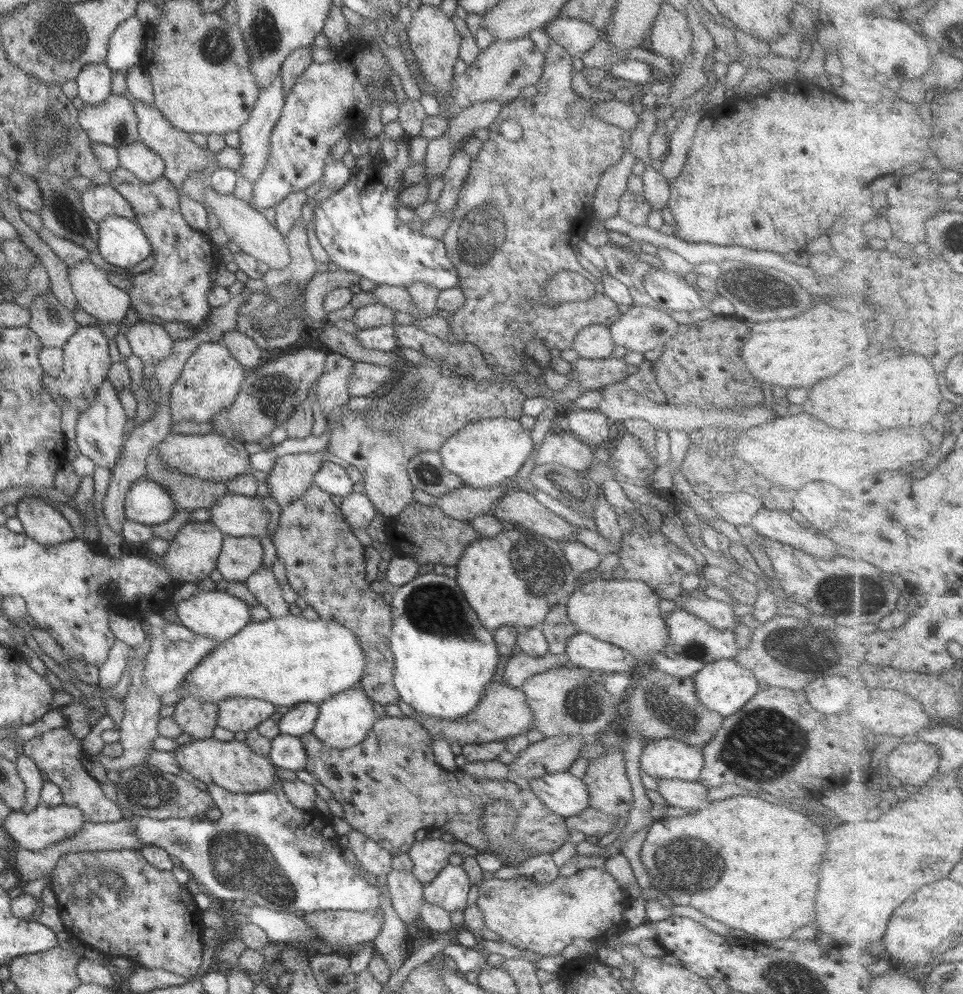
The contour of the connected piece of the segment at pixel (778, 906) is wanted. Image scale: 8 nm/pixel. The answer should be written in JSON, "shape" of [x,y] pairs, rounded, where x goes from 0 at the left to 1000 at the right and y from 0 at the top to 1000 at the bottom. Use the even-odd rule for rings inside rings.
{"shape":[[[762,801],[737,806],[731,814],[712,821],[679,825],[667,849],[665,867],[670,871],[676,893],[694,901],[700,910],[719,912],[758,936],[775,938],[779,945],[812,946],[822,944],[825,936],[837,932],[847,922],[847,877],[856,857],[854,833],[831,817],[781,801]]]}

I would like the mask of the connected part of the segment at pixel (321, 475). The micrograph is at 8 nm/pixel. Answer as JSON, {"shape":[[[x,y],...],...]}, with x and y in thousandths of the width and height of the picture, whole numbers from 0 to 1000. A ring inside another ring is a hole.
{"shape":[[[339,464],[334,472],[326,478],[325,488],[352,503],[364,497],[368,485],[363,482],[359,470]]]}

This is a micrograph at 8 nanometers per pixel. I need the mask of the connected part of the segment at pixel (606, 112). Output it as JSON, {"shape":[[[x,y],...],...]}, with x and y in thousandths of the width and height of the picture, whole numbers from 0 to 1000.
{"shape":[[[643,99],[631,101],[631,103],[623,103],[619,109],[616,108],[615,103],[614,111],[625,123],[636,124],[654,135],[668,118],[665,113],[658,112],[654,105],[647,104]]]}

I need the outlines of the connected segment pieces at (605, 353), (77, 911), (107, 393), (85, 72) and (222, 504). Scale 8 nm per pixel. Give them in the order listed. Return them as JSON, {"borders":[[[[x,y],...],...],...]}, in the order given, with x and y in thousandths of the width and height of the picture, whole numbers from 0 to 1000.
{"borders":[[[[627,327],[607,328],[598,336],[595,351],[604,360],[613,362],[637,358],[639,344],[633,330]]],[[[145,855],[67,857],[51,880],[50,891],[59,903],[58,914],[69,937],[83,951],[102,956],[113,964],[128,963],[155,975],[170,975],[185,982],[206,984],[213,955],[209,946],[210,916],[201,907],[201,900],[183,886],[178,876],[164,875],[152,867]]],[[[110,380],[101,394],[98,406],[81,420],[78,443],[83,456],[98,464],[100,469],[116,474],[124,462],[125,452],[128,450],[129,430],[132,423],[131,412],[123,401],[123,395]]],[[[110,63],[89,65],[78,78],[82,93],[80,97],[87,105],[105,105],[116,96],[116,73],[117,70]]],[[[237,497],[216,512],[218,526],[233,538],[269,542],[278,536],[281,517],[271,503],[265,500]]]]}

